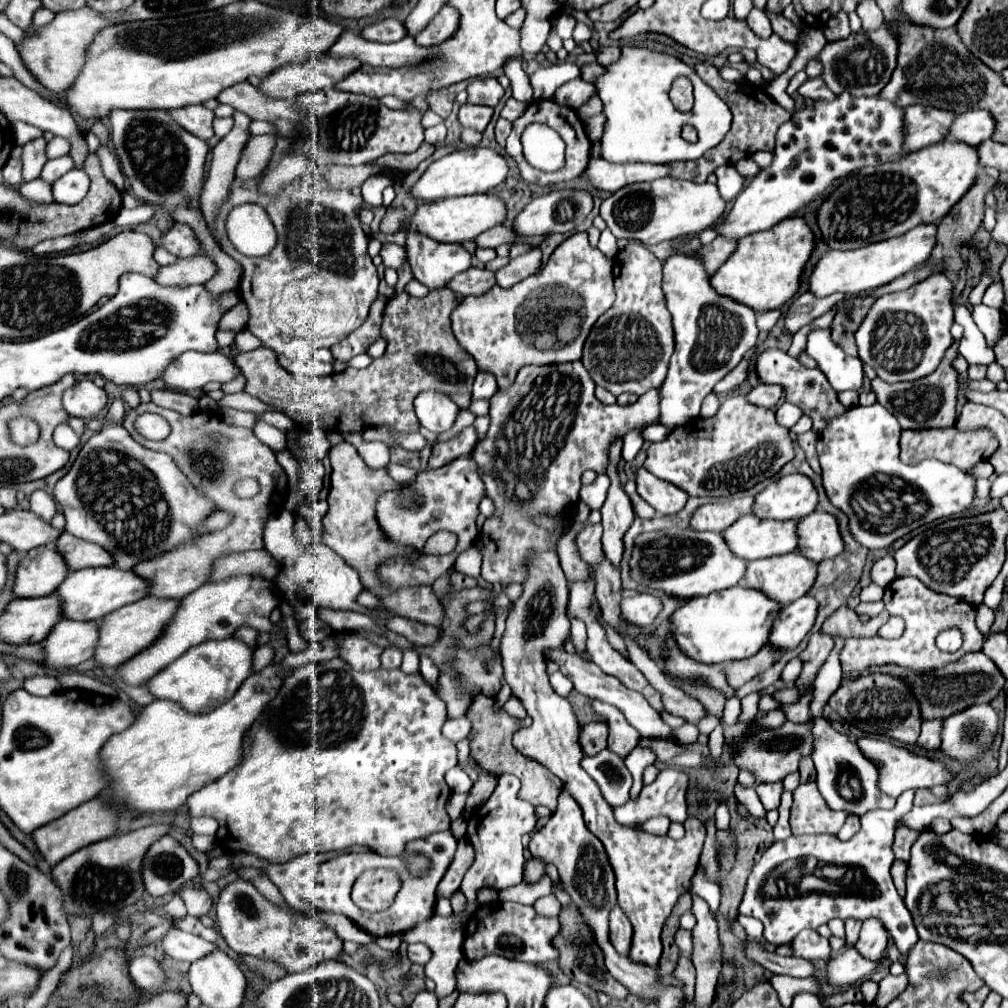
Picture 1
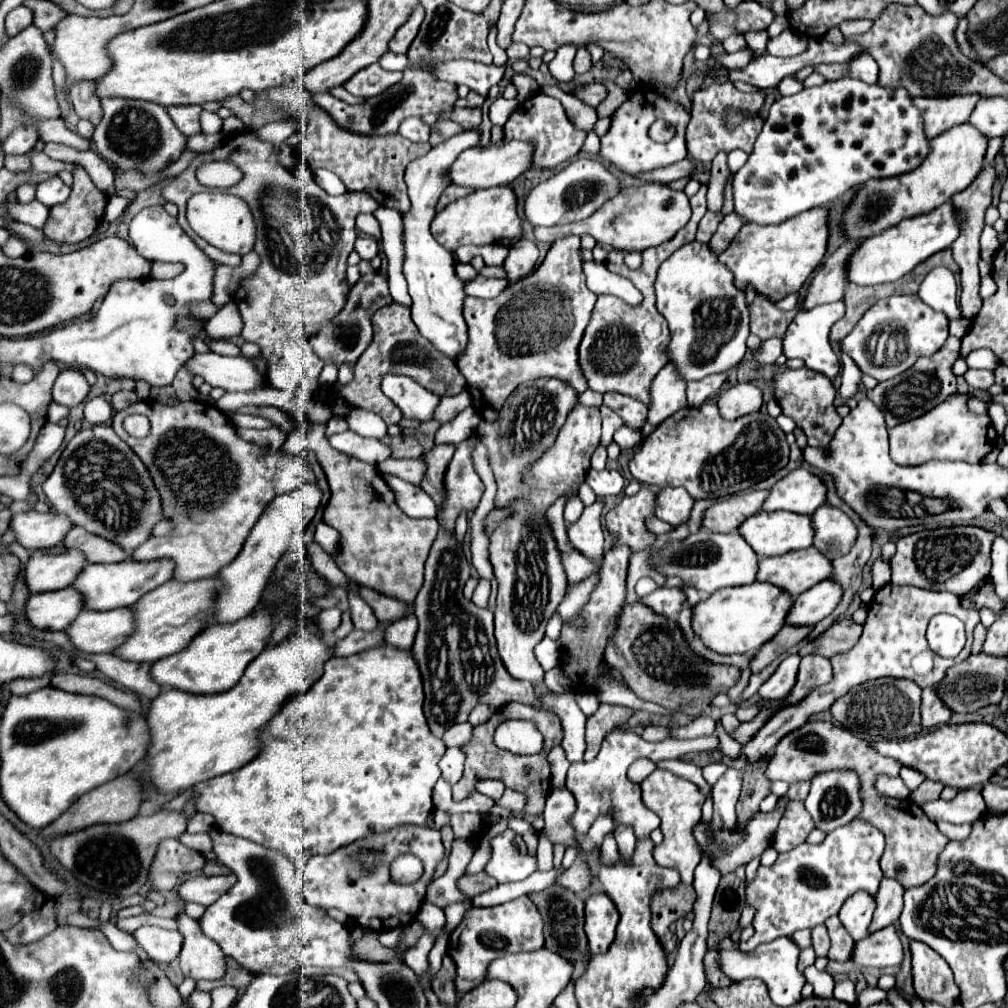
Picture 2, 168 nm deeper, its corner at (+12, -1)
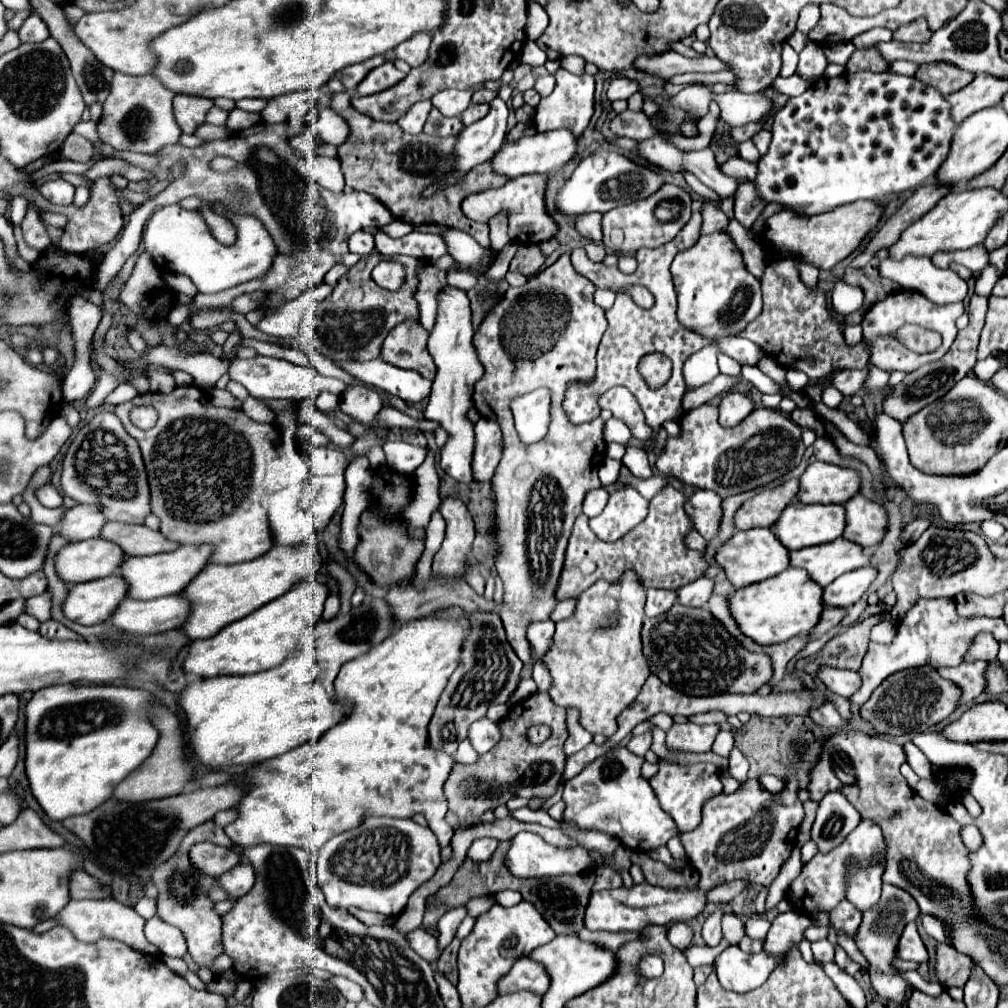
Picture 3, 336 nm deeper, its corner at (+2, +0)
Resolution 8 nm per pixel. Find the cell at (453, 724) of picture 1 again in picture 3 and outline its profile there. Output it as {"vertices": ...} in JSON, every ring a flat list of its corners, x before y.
{"vertices":[[482,717,482,719,478,719,478,721,474,721,474,723,470,725,468,737,470,737,474,749,478,751,478,755,484,755,486,751,490,751,490,749,502,739,498,725,492,723,492,721,486,719,486,717]]}

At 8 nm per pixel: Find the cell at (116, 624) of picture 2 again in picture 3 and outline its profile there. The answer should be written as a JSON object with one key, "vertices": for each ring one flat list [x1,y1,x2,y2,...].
{"vertices":[[168,595,150,601,124,599,108,619,132,635,154,635,180,627,190,617,190,601,182,595]]}

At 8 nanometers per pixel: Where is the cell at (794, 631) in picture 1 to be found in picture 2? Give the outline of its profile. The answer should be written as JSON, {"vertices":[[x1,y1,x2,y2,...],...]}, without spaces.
{"vertices":[[824,580,810,590,802,592,794,598,792,608,786,614,788,626,814,626,822,618,826,618,840,602,842,590,832,580]]}

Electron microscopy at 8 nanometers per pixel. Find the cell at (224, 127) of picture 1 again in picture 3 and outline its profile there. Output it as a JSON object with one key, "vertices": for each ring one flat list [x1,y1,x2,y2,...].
{"vertices":[[212,107,206,115,206,123,212,123,212,125,224,125,228,119,228,111,220,109,220,107]]}

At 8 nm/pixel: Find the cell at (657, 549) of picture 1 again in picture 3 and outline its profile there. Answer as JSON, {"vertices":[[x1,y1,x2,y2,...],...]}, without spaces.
{"vertices":[[756,527,748,531,736,531,734,537,722,545,716,561,726,569,726,575,734,587,746,587,782,573,790,565,790,551,780,543,772,529]]}

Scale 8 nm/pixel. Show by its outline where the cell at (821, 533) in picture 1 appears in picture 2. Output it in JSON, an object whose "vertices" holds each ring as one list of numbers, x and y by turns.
{"vertices":[[822,504,812,516,814,546,828,558,840,558,848,554,856,540,856,526,852,520,838,508]]}

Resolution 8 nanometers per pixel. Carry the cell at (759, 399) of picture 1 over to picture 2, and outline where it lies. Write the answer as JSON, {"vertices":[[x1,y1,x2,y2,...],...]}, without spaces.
{"vertices":[[736,384,730,390,724,390,718,400,720,414,728,420,736,420,744,414,758,412,764,404,764,394,752,384]]}

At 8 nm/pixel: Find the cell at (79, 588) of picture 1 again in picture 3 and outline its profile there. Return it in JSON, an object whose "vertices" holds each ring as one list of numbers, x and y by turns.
{"vertices":[[182,545,180,549,170,553,158,553,150,557,128,557,118,569,118,573,126,579,128,597,132,599,156,599,166,595,178,595,208,565,212,553,214,545]]}

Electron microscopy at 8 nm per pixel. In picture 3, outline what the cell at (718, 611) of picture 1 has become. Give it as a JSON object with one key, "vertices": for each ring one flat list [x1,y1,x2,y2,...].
{"vertices":[[788,567,776,577,738,589,730,597,730,611,744,635,752,637,760,645,772,645,810,633,810,629,820,621,824,609,822,595,824,587,818,585,804,569]]}

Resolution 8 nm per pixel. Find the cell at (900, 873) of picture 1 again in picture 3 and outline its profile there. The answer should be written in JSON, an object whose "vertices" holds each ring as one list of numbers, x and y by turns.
{"vertices":[[882,885,880,901,876,903,876,907,862,913,862,923,854,935,854,941,860,949,860,953,868,961,868,975,870,975,870,983,872,983,874,991,880,997,884,997,886,1001,892,1001,896,1005,904,1003,910,983,892,965,892,961,896,959,896,947,898,947,898,941,900,941,900,935,902,935,906,923,916,921,918,915,920,915,918,903,910,897,910,893,906,893,904,889,898,889,894,885]]}

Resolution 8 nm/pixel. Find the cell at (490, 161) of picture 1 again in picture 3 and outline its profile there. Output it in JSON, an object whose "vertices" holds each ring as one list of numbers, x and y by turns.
{"vertices":[[554,129,554,131,538,133,534,137,522,137,516,143,504,141,502,149,494,155,492,163,494,163,494,171,514,179,518,175,528,175,528,173,556,173,568,161,572,161,576,153,578,153,578,137,570,129]]}

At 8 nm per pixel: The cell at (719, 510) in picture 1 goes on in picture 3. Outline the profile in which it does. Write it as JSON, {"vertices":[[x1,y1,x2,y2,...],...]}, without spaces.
{"vertices":[[790,479,774,489,764,489,752,499,748,499,736,513,734,523,736,529,752,529,752,527,772,527,786,505,796,501,800,479]]}

